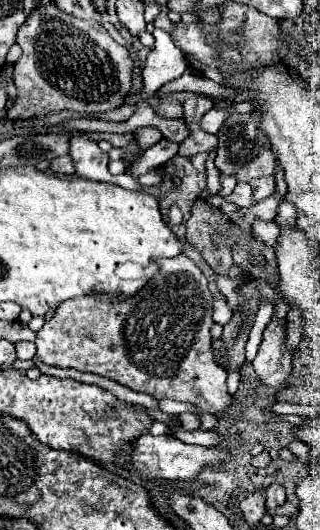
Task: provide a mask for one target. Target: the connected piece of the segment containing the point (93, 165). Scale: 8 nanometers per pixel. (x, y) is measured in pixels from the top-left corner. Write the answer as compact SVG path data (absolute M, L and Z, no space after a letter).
M84 134L80 136L72 136L70 138L70 156L74 160L76 166L76 174L80 178L86 180L98 180L98 182L112 182L112 184L120 184L128 190L138 190L144 194L152 194L156 196L158 190L156 188L142 188L134 182L134 178L130 174L124 176L112 176L108 172L108 154L104 154L98 144L90 138L86 138Z

